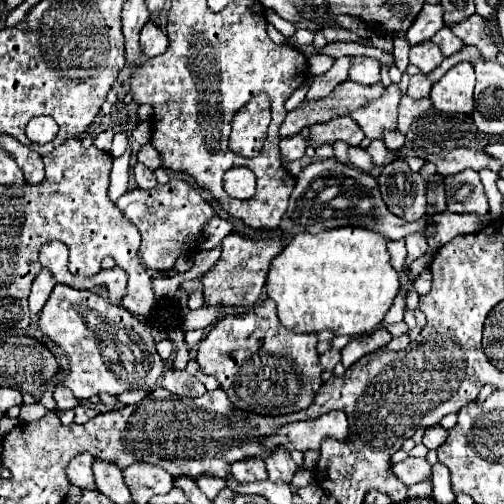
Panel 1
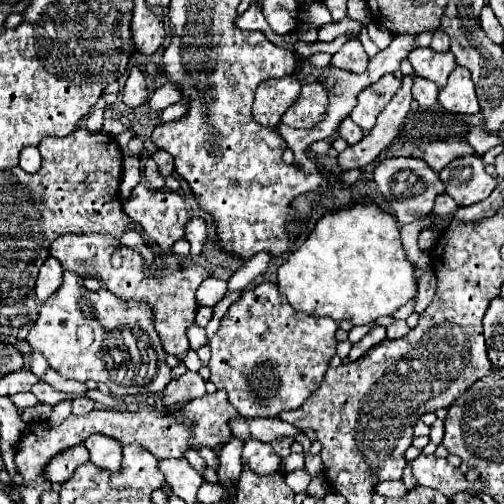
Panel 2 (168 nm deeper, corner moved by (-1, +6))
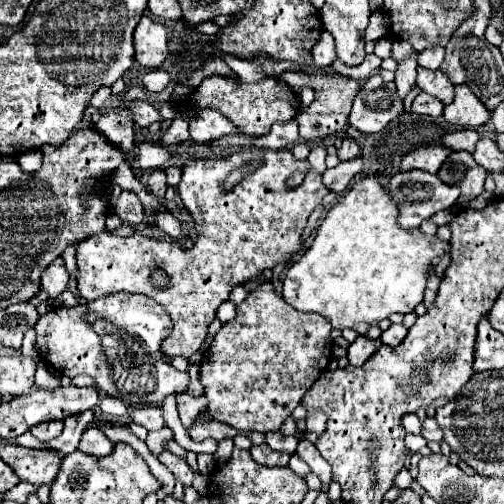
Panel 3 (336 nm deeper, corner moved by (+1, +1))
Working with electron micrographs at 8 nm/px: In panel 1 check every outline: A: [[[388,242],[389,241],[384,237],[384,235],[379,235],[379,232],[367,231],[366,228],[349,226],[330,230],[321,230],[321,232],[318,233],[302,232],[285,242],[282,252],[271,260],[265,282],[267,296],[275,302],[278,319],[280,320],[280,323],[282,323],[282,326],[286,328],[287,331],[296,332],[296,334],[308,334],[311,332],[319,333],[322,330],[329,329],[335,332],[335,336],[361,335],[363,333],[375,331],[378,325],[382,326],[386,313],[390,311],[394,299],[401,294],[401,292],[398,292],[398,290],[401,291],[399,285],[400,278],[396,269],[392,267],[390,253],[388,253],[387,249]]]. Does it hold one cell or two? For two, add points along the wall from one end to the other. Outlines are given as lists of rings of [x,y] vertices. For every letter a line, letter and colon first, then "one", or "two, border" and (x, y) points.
A: one

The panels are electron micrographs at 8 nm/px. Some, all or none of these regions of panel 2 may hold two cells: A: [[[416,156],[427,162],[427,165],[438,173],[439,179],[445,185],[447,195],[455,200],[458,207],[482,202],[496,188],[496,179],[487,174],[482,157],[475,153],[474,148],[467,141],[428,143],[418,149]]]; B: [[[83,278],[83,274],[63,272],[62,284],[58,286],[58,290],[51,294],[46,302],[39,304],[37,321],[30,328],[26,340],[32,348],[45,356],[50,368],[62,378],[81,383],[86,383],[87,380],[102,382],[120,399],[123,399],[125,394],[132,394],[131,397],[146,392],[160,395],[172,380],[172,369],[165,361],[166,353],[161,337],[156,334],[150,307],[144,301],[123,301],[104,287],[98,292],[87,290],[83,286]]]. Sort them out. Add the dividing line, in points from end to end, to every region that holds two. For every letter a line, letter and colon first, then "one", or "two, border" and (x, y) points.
A: two, border (475, 154), (457, 157), (437, 172)
B: one

